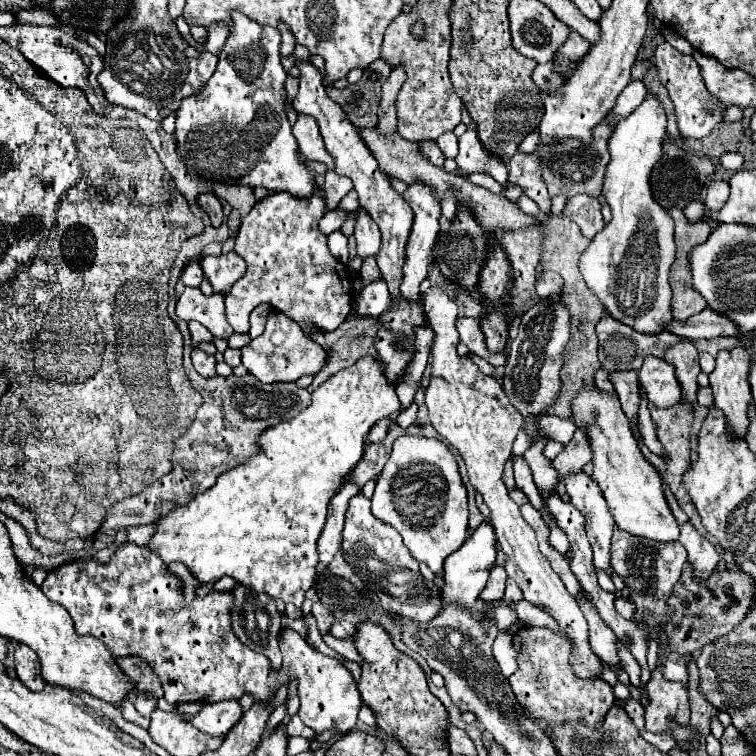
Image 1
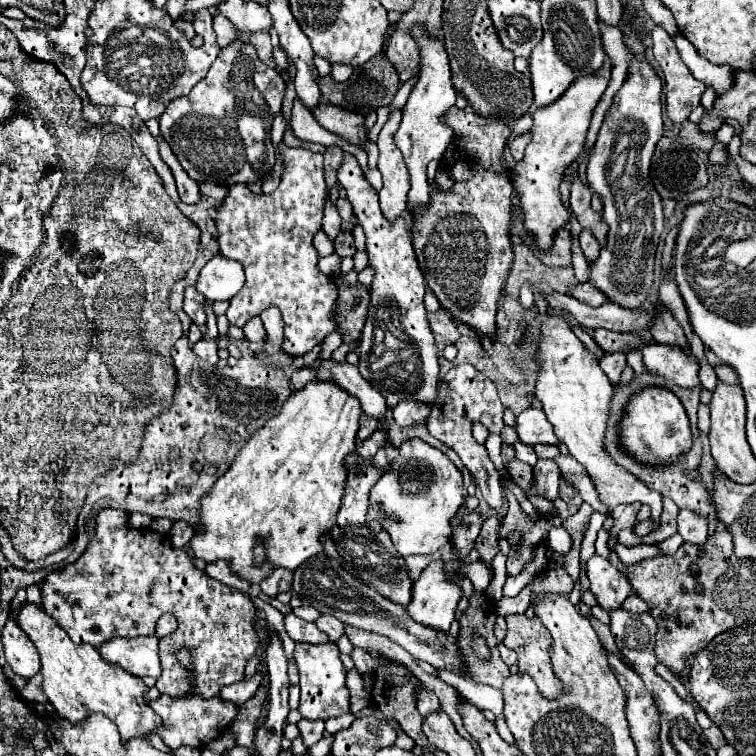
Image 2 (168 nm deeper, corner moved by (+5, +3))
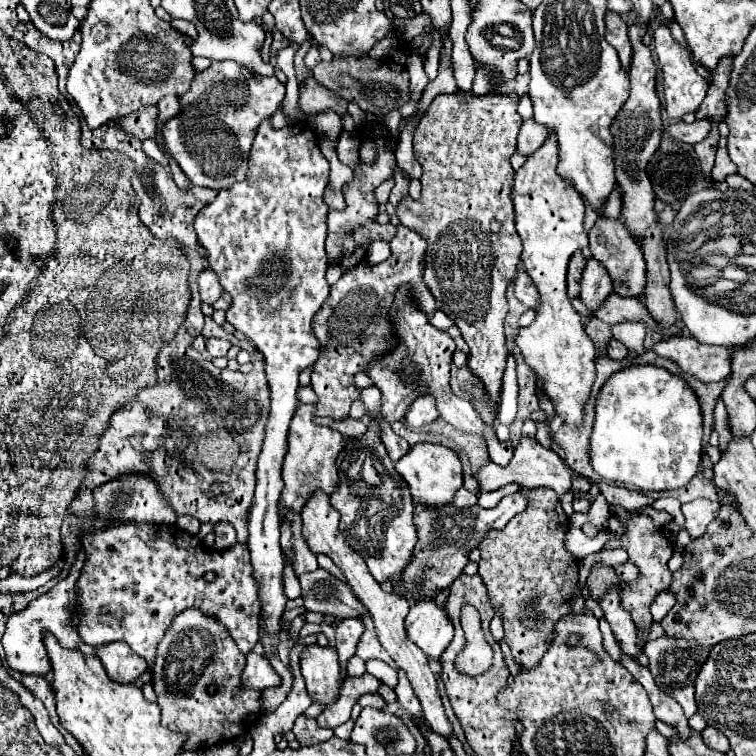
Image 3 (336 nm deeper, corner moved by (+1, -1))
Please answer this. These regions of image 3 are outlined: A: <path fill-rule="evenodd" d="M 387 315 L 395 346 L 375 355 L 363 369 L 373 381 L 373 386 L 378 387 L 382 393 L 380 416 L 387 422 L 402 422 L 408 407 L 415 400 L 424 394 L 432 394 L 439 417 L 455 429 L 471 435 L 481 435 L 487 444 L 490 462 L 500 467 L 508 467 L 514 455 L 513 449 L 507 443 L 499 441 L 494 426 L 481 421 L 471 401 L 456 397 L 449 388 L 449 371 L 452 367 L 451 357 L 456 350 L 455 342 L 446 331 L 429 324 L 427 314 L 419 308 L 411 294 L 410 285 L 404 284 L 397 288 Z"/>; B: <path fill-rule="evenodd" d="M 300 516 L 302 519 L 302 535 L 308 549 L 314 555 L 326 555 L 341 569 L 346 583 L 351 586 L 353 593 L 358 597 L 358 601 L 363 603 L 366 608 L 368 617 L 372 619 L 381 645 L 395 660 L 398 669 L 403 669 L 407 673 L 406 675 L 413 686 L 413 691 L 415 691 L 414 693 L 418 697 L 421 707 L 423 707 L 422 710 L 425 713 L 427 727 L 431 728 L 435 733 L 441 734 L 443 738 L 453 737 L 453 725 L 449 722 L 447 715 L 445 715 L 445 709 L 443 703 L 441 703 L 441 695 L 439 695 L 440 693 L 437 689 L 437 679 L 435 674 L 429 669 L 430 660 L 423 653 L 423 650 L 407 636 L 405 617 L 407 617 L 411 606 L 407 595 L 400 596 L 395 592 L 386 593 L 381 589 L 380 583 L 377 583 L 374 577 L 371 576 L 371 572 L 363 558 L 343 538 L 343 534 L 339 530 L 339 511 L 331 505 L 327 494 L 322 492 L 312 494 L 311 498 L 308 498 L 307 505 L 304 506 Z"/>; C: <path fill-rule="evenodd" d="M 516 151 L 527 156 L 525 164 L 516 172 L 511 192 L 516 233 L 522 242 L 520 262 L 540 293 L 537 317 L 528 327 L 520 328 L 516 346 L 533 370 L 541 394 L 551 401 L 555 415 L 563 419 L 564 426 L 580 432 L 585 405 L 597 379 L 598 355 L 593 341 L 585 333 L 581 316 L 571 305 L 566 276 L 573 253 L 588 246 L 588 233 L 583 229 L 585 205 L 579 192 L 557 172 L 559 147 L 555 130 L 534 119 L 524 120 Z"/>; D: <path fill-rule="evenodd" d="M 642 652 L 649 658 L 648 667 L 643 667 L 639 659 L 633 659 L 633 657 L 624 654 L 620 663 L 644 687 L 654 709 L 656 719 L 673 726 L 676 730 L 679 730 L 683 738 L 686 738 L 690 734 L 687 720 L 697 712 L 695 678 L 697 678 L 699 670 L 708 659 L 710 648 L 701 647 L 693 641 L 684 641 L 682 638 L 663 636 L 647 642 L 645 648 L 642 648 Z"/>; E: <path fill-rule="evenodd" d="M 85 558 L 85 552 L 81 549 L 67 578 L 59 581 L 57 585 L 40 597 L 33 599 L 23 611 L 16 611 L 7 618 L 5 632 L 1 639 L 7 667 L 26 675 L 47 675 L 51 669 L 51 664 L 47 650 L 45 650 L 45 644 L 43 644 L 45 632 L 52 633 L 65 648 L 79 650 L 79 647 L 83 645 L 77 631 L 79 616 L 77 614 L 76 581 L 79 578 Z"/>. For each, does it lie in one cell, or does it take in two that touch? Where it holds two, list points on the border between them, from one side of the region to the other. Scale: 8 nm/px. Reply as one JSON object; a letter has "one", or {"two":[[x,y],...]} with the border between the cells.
{"A":"one","B":"one","C":{"two":[[550,130],[546,139],[527,156]]},"D":{"two":[[648,667],[656,683],[678,704],[688,717]]},"E":"one"}

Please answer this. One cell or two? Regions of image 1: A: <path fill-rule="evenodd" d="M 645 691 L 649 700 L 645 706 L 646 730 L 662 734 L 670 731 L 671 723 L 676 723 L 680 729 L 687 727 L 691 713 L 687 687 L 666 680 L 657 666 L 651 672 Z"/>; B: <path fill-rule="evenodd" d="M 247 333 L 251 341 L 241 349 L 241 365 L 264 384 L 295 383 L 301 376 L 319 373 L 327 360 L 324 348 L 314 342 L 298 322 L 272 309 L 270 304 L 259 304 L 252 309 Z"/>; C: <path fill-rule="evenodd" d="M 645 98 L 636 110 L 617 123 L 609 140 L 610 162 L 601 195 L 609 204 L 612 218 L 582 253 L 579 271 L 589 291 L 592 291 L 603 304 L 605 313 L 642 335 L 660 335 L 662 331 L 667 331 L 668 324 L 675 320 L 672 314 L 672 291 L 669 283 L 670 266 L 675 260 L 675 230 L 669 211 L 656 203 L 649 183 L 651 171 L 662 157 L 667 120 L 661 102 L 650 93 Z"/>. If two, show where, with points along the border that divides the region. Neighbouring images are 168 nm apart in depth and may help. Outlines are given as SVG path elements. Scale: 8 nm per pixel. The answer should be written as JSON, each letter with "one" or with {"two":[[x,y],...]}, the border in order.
{"A":"one","B":{"two":[[272,309],[265,319],[263,332],[251,339]]},"C":"one"}

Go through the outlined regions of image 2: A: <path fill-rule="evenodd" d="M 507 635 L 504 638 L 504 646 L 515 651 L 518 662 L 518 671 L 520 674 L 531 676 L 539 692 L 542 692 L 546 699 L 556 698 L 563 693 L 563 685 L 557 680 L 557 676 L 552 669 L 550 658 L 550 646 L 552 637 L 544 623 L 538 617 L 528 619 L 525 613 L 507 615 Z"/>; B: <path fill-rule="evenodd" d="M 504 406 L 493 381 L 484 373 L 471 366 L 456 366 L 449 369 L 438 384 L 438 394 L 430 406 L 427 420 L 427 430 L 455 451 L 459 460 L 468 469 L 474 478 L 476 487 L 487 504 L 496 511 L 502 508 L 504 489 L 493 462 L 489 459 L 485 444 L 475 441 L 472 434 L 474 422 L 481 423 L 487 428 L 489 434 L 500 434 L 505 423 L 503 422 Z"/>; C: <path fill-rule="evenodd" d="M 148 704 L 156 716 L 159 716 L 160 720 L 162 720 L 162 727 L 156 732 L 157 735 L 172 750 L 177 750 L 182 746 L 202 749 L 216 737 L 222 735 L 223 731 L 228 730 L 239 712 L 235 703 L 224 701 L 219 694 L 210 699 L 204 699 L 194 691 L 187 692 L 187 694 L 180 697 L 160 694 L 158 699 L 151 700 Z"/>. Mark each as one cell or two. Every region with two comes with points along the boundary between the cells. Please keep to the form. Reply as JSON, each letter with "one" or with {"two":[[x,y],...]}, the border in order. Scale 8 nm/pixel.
{"A":"one","B":"one","C":"one"}

